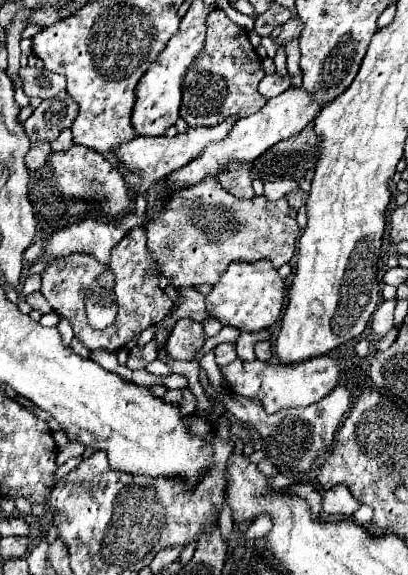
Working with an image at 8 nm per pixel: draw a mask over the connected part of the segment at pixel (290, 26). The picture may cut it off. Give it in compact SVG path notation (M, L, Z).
M287 20L283 24L283 30L279 34L279 38L275 40L277 46L285 46L287 42L291 42L293 38L297 38L301 34L301 20Z

